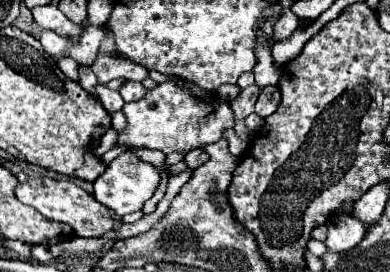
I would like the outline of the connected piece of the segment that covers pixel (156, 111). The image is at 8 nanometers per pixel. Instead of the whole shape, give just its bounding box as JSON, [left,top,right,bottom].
[119,76,235,154]

